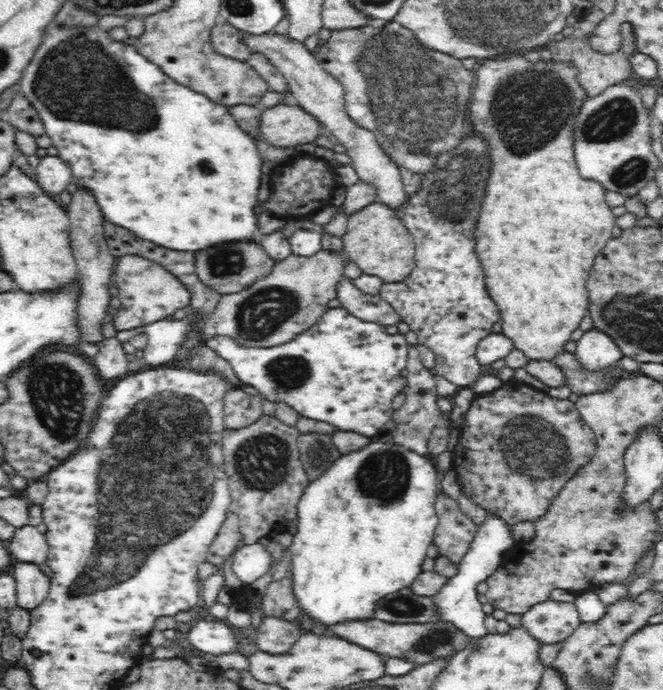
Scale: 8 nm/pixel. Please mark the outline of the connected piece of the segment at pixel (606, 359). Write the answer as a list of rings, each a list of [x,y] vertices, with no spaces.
[[[593,328],[577,340],[574,355],[578,357],[581,365],[594,370],[607,367],[620,360],[623,352],[608,333]]]

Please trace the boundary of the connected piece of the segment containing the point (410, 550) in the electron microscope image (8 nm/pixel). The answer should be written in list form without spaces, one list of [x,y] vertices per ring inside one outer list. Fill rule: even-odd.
[[[375,439],[366,447],[342,455],[340,459],[334,462],[334,466],[330,468],[316,482],[312,482],[307,486],[300,497],[297,506],[297,532],[293,536],[292,544],[290,544],[291,586],[293,595],[295,596],[297,605],[299,606],[299,616],[301,618],[309,618],[314,623],[321,623],[322,626],[334,626],[340,622],[358,622],[360,620],[372,620],[376,614],[376,604],[382,602],[385,596],[398,592],[402,588],[409,588],[416,580],[416,577],[423,571],[422,564],[427,558],[428,547],[433,544],[434,533],[437,529],[438,519],[437,511],[434,508],[438,494],[438,478],[436,478],[436,468],[430,460],[422,458],[417,452],[404,449],[404,447],[396,446],[392,443],[382,442]]]

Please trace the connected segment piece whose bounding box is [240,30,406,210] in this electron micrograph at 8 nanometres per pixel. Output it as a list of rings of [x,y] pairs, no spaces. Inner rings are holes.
[[[240,31],[249,51],[261,54],[270,61],[272,67],[276,67],[289,84],[289,91],[295,95],[298,104],[306,112],[314,115],[319,124],[324,126],[326,132],[334,134],[347,148],[347,154],[354,163],[355,172],[358,173],[362,182],[373,186],[377,200],[390,206],[391,209],[399,209],[402,202],[406,202],[406,191],[397,163],[385,154],[377,138],[374,138],[373,131],[366,130],[366,127],[358,125],[349,117],[345,109],[345,90],[342,83],[322,69],[314,52],[306,47],[304,41],[296,41],[288,34],[278,34],[273,31],[262,34]]]

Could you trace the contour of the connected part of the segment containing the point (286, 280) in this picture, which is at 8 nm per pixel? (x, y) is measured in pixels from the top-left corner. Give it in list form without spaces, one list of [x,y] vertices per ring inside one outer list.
[[[320,247],[313,255],[302,256],[292,252],[290,256],[281,258],[273,264],[272,272],[258,279],[254,284],[234,294],[222,295],[218,304],[211,313],[204,317],[202,322],[202,336],[204,340],[210,340],[216,336],[226,336],[236,339],[238,344],[247,347],[262,346],[271,347],[284,345],[308,330],[328,309],[328,304],[334,298],[338,298],[338,284],[344,278],[344,268],[351,260],[344,249],[326,249]]]

